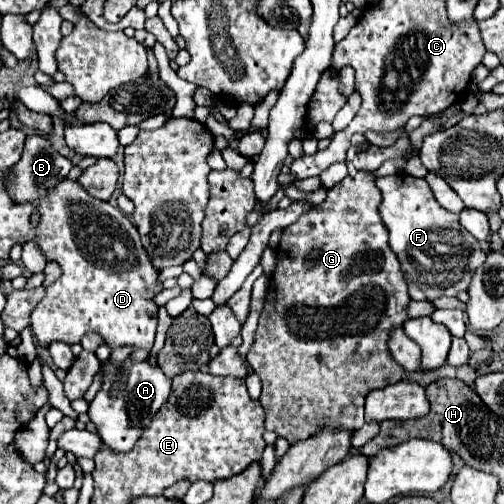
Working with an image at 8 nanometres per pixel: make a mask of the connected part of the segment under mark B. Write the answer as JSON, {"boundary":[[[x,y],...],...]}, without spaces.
{"boundary":[[[27,136],[23,156],[15,164],[15,168],[11,170],[11,172],[15,172],[15,176],[9,176],[7,178],[7,186],[11,186],[9,188],[11,198],[15,202],[31,202],[31,200],[37,200],[37,198],[45,196],[53,186],[57,186],[57,182],[61,182],[69,174],[71,168],[73,168],[73,162],[69,158],[61,156],[51,146],[49,138],[43,138],[43,136]]]}

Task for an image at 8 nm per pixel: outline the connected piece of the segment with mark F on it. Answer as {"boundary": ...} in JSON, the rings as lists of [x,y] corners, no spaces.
{"boundary":[[[399,172],[378,177],[376,185],[382,194],[379,214],[389,230],[389,246],[401,262],[411,300],[433,300],[467,290],[475,268],[485,262],[485,250],[471,234],[459,234],[459,214],[439,206],[425,178]]]}

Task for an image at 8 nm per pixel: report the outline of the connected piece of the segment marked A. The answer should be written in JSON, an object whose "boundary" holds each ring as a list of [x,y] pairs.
{"boundary":[[[125,358],[121,364],[111,364],[109,360],[103,362],[101,374],[101,388],[89,404],[87,414],[107,446],[111,446],[115,452],[131,450],[143,434],[143,428],[167,402],[171,394],[171,380],[159,370],[159,366],[153,366],[147,360],[133,362],[131,358]]]}

